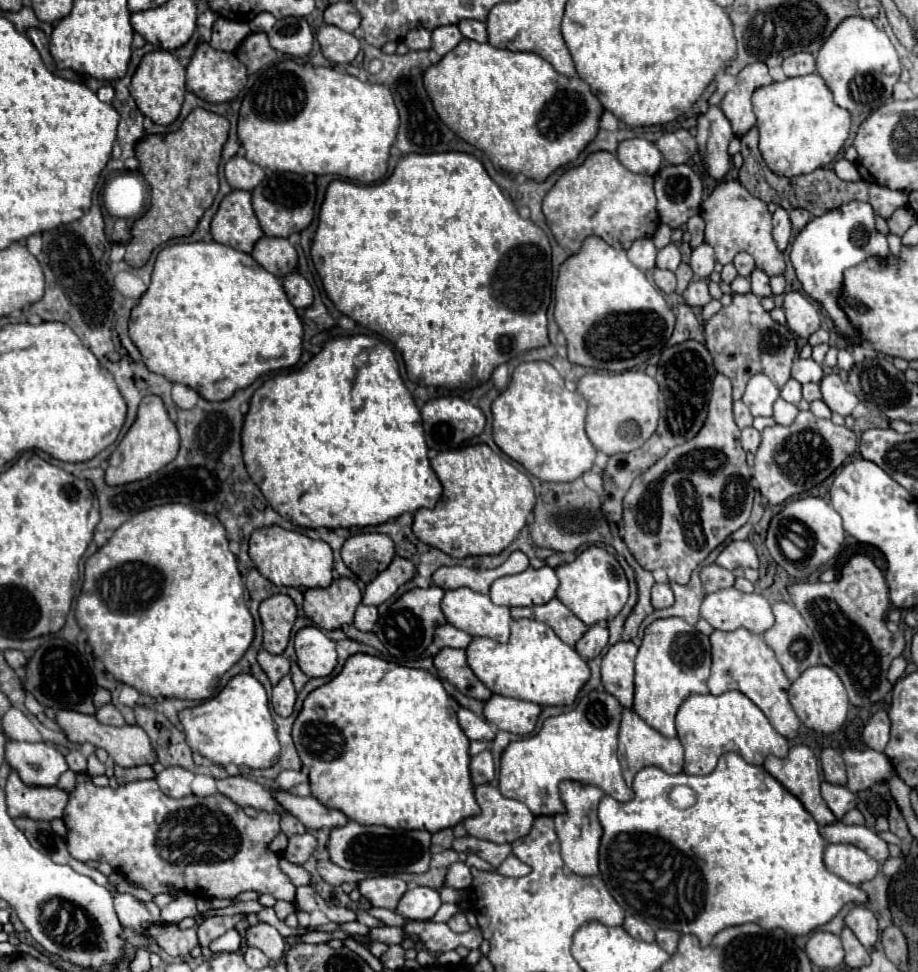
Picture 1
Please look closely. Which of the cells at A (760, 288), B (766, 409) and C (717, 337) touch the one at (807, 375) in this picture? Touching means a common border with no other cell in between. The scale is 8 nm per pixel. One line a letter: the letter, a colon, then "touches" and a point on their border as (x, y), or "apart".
A: apart
B: apart
C: touches (791, 366)

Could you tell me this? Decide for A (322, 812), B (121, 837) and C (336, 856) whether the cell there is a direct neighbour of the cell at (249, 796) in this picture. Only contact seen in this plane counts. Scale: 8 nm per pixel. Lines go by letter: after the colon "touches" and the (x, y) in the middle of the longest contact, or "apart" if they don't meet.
A: touches (276, 801)
B: touches (231, 800)
C: apart

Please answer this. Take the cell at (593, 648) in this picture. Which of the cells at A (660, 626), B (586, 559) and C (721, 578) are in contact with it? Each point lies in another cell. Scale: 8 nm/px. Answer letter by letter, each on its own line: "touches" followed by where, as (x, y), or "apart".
A: apart
B: touches (597, 623)
C: apart

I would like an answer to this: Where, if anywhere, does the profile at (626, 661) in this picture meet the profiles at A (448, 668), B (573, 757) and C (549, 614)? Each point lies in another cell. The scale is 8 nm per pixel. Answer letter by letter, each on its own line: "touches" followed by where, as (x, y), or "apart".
A: apart
B: touches (612, 696)
C: apart

